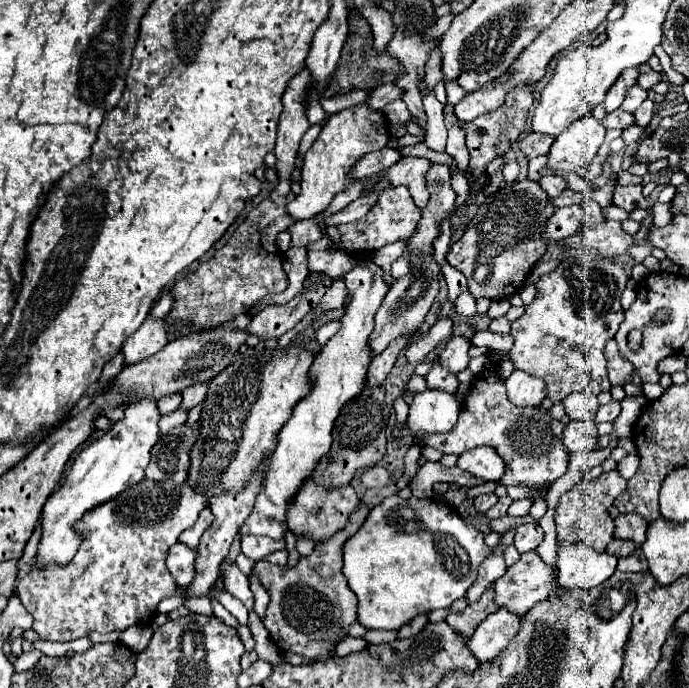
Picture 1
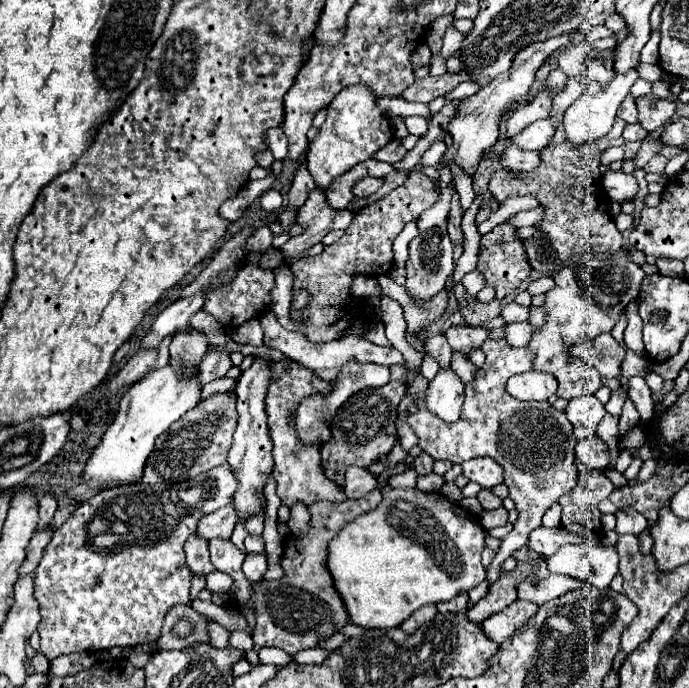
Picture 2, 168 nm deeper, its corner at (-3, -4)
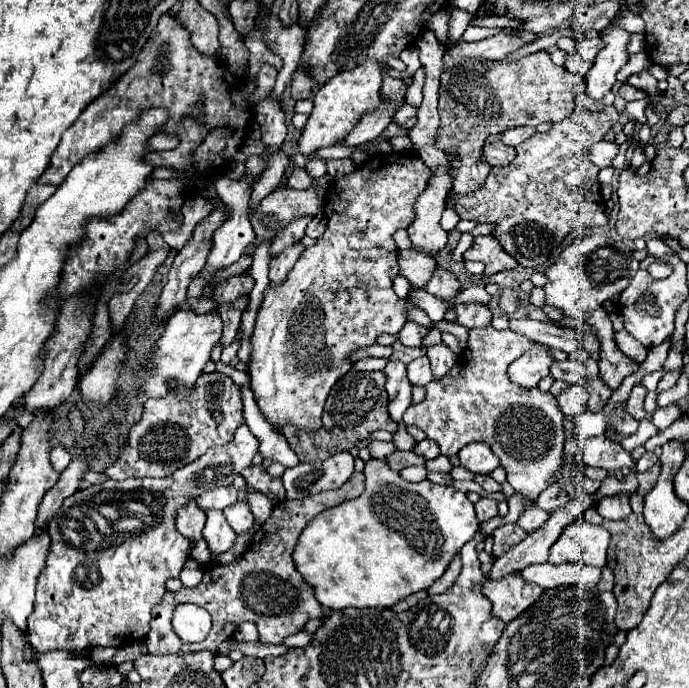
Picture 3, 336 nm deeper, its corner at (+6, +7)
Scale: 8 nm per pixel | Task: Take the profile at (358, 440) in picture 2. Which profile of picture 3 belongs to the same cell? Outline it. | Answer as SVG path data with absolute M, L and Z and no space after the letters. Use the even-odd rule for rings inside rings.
M349 371L331 389L325 409L323 427L315 433L303 433L301 429L285 429L285 439L291 449L299 455L299 461L327 459L339 451L349 451L357 441L367 439L373 431L385 429L389 433L397 431L397 423L389 419L387 413L387 391L385 377L379 371Z

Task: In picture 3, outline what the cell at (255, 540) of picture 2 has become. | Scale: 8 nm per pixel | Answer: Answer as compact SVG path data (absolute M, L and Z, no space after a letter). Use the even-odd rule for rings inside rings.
M237 501L235 505L226 507L223 509L223 514L235 533L249 531L251 525L253 525L253 521L255 521L249 505L243 503L243 501Z

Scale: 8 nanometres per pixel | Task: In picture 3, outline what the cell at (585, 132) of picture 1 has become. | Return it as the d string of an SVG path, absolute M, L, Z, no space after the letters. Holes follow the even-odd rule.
M607 29L601 37L605 41L605 49L597 55L589 75L587 75L587 93L593 99L601 99L607 91L611 91L617 81L617 71L627 63L627 43L629 33L623 29Z

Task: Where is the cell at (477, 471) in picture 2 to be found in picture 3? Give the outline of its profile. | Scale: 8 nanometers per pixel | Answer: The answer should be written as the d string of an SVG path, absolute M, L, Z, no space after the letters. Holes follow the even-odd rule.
M475 441L465 445L459 453L457 453L461 467L473 471L473 473L491 473L493 469L499 467L499 457L495 457L495 453L491 451L491 447L483 441Z

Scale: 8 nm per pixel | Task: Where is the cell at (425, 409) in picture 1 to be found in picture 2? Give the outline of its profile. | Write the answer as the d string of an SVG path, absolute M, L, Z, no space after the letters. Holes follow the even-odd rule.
M450 370L438 372L436 378L428 384L426 408L444 422L456 422L460 418L464 402L464 384Z

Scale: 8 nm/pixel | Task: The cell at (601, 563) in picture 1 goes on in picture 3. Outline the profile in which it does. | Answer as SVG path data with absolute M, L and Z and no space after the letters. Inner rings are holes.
M577 519L571 523L561 537L555 541L549 553L549 563L569 563L581 561L595 567L605 567L607 547L611 535L601 525L587 523L585 519Z

